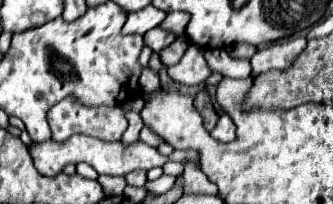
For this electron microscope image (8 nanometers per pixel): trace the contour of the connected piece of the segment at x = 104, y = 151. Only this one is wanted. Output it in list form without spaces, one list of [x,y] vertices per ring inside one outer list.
[[[73,135],[71,139],[57,143],[57,141],[45,141],[45,143],[33,143],[33,147],[29,149],[33,161],[35,161],[35,169],[45,175],[45,177],[55,177],[63,171],[65,165],[69,163],[85,162],[93,167],[99,174],[106,175],[125,175],[133,169],[145,169],[149,171],[151,167],[157,165],[165,165],[167,157],[159,155],[157,149],[145,145],[145,143],[137,143],[137,145],[123,145],[119,141],[101,141],[89,135]]]

